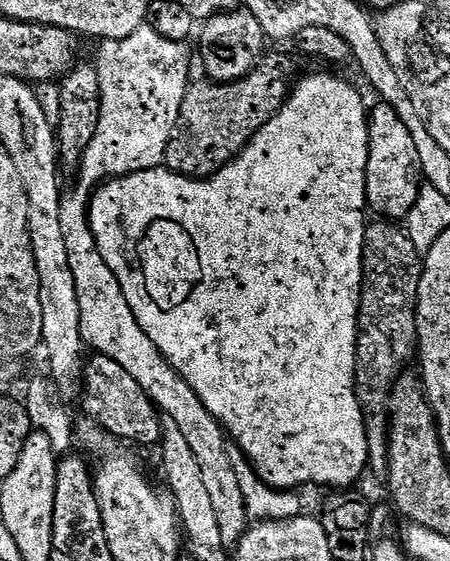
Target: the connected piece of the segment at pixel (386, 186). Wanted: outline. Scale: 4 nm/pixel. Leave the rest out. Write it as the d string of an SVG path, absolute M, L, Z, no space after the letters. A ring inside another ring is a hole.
M378 104L368 114L370 124L370 151L368 152L368 168L366 169L366 204L371 211L375 210L377 217L382 220L404 220L408 212L412 212L412 204L420 196L424 185L420 160L416 152L416 143L412 140L412 132L404 128L404 120L396 114L391 106Z

